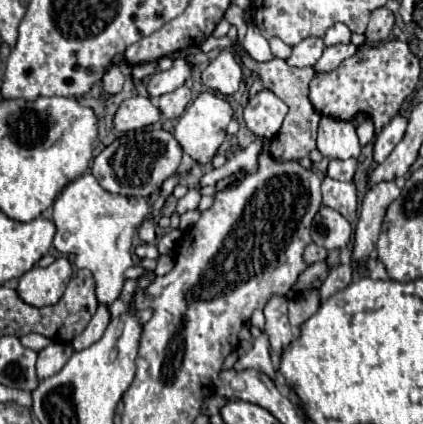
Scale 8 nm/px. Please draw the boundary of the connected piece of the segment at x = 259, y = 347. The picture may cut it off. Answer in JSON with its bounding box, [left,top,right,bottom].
[234,335,276,377]

